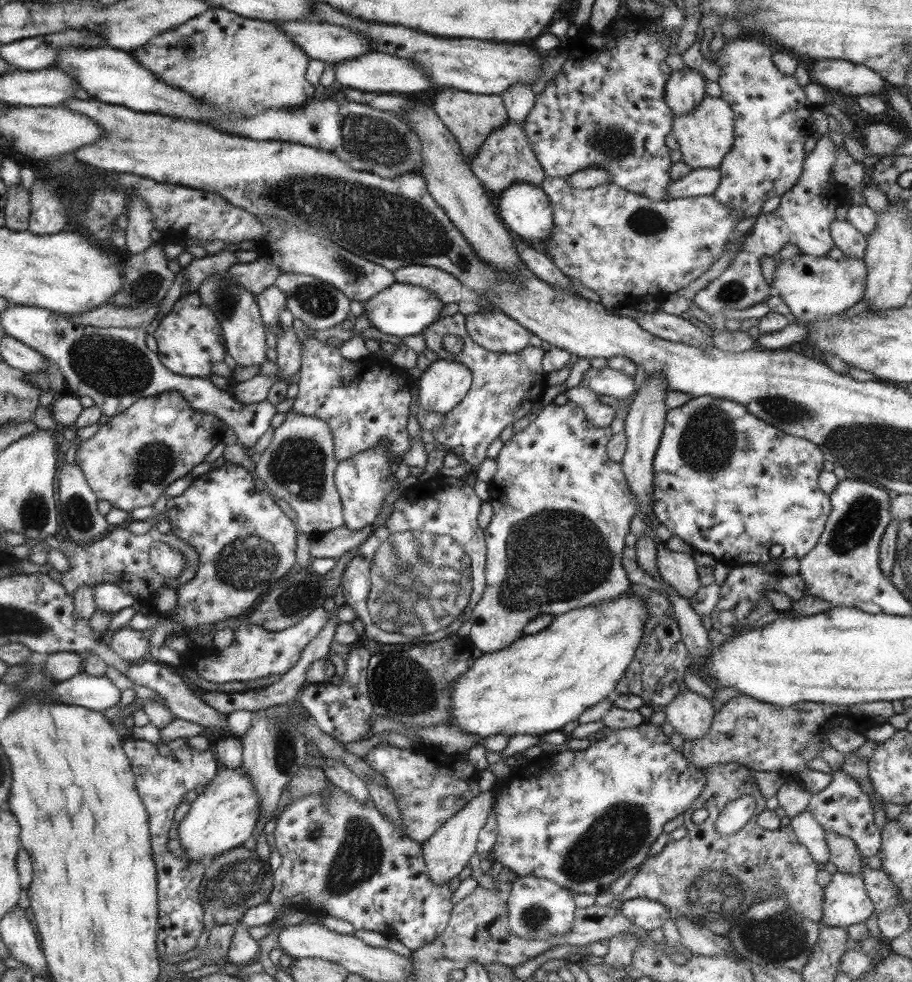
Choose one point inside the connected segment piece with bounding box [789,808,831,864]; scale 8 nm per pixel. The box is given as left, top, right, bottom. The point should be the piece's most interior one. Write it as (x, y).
(809, 833)

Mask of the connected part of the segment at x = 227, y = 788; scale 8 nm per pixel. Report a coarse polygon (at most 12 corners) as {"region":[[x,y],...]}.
{"region":[[219,766],[177,824],[187,862],[245,846],[261,798]]}

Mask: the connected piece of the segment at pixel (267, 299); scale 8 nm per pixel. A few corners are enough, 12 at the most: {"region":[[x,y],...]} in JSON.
{"region":[[269,286],[259,298],[263,322],[275,336],[291,328],[287,296]]}

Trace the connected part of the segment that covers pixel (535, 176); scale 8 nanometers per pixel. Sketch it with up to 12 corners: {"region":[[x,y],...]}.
{"region":[[523,124],[485,138],[469,168],[489,194],[547,178]]}

